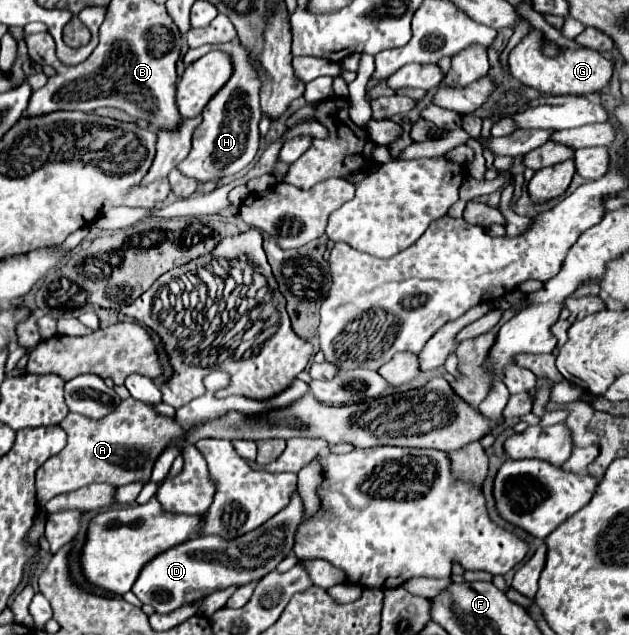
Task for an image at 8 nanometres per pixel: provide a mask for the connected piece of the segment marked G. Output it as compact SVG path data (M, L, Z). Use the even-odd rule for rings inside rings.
M531 29L521 43L509 53L511 75L525 87L533 87L547 95L595 95L609 87L611 83L611 61L593 49L563 49L557 57L549 59L541 53L541 31Z

